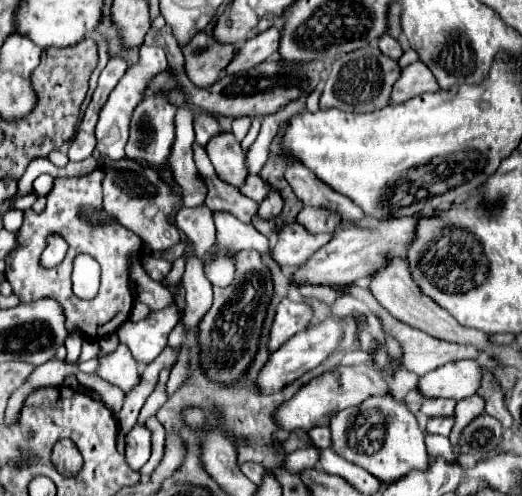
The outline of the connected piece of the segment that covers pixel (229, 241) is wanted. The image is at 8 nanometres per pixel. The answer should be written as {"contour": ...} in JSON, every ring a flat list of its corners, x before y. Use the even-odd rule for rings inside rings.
{"contour":[[225,211,213,212,213,219,217,231,216,242,211,250,205,252,203,258,221,251,233,254,242,250,256,250,261,255,266,252,271,254,272,248,268,238,253,224,245,224]]}

